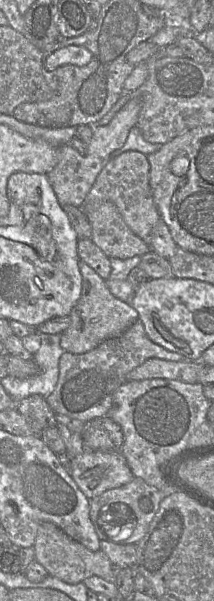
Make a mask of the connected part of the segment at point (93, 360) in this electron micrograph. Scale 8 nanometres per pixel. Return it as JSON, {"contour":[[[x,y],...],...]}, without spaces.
{"contour":[[[138,319],[123,333],[102,341],[83,354],[65,352],[59,360],[59,379],[54,391],[46,397],[52,411],[84,423],[106,416],[112,406],[113,394],[127,381],[127,374],[150,358],[180,362],[185,358],[152,342]]]}

